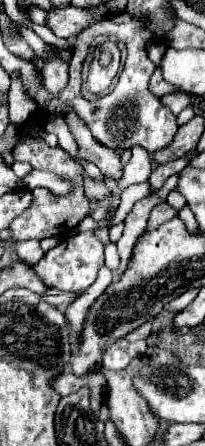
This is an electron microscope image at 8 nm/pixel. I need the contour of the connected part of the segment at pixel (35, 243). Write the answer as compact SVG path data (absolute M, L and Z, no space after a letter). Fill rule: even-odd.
M26 240L22 244L16 244L16 250L22 262L26 262L28 266L34 266L42 258L42 248L38 240Z

